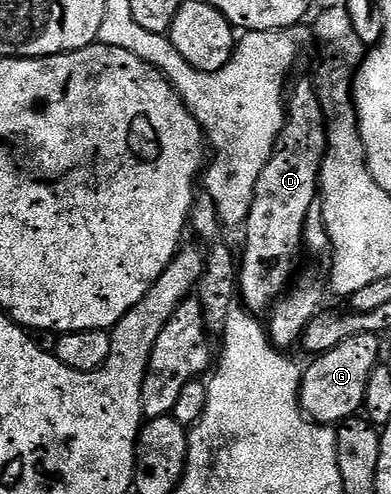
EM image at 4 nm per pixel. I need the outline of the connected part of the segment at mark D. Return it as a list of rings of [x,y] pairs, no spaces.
[[[309,78],[302,79],[291,86],[286,99],[286,124],[274,146],[270,160],[264,165],[264,171],[256,181],[256,191],[252,197],[250,212],[244,224],[246,248],[240,253],[240,266],[237,268],[237,290],[246,310],[262,313],[267,310],[291,286],[294,275],[294,258],[304,244],[302,230],[305,217],[314,198],[320,195],[318,174],[322,171],[322,159],[326,155],[326,114],[322,111],[322,102],[318,100],[318,90]]]

